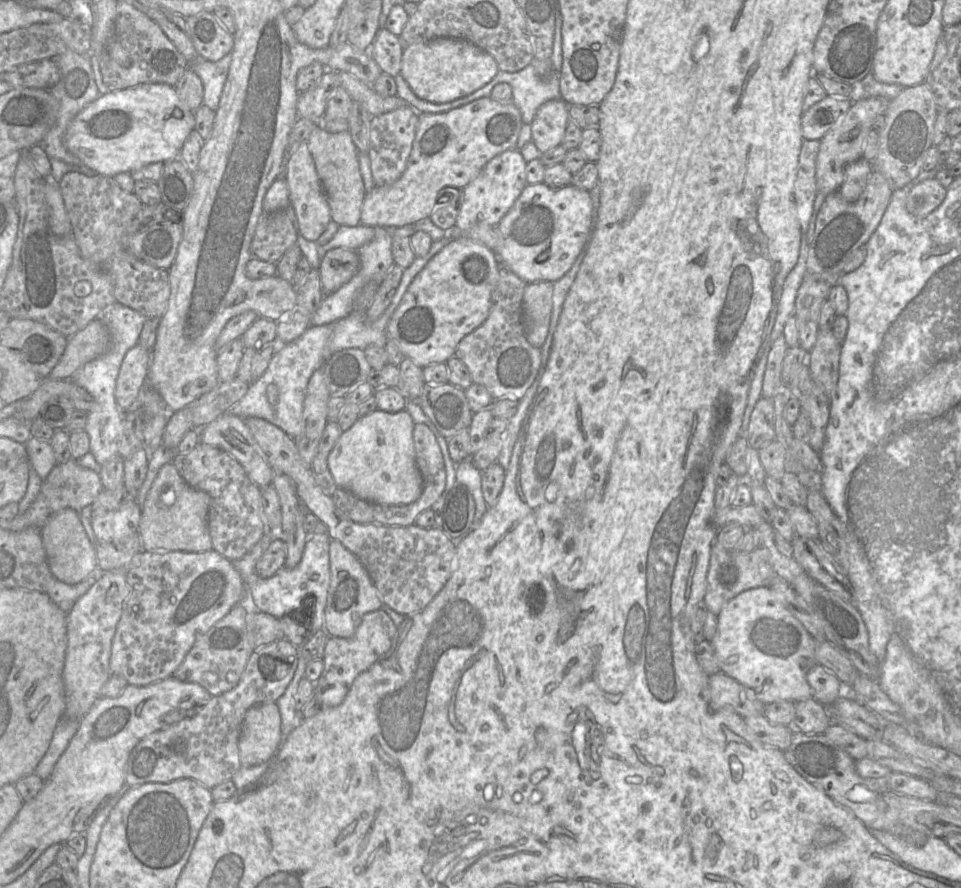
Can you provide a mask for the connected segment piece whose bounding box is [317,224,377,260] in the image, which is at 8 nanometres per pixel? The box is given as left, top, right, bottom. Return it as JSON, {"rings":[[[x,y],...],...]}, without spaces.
{"rings":[[[359,224],[354,227],[340,225],[334,236],[324,245],[318,245],[317,254],[321,260],[327,251],[341,247],[357,250],[364,244],[370,242],[375,234],[376,227]]]}

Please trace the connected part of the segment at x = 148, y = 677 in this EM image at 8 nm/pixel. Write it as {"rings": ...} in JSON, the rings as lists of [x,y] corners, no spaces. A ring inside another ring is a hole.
{"rings":[[[213,549],[204,552],[142,550],[129,564],[126,581],[128,597],[113,637],[110,669],[112,675],[120,675],[135,686],[147,686],[172,676],[196,639],[247,598],[239,571],[232,561]]]}

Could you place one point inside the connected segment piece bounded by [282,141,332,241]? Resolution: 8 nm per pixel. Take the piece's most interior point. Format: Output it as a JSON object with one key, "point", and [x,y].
{"point":[307,196]}

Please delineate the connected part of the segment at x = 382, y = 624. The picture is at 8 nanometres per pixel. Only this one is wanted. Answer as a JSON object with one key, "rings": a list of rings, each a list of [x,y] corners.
{"rings":[[[382,609],[366,613],[355,634],[350,638],[329,637],[324,650],[324,669],[315,683],[315,695],[321,701],[322,708],[338,707],[345,700],[354,680],[362,672],[369,669],[377,660],[391,648],[393,639],[397,633],[397,627],[385,611]]]}

